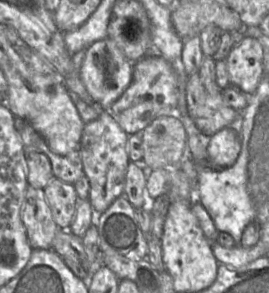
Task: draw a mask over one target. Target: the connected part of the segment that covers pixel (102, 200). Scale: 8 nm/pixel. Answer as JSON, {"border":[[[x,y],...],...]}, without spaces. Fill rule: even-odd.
{"border":[[[104,109],[100,116],[84,125],[79,152],[83,171],[90,183],[89,201],[95,215],[103,213],[115,199],[124,195],[128,164],[129,135],[113,118],[109,109]]]}

